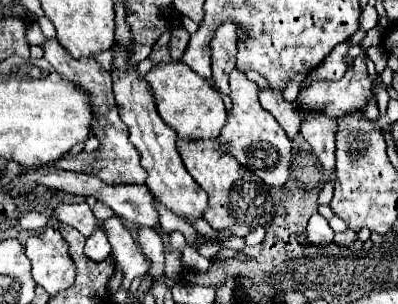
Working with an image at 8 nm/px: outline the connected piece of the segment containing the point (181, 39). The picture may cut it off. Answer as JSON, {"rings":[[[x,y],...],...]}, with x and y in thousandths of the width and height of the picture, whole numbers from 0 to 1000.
{"rings":[[[435,92],[430,99],[430,132],[425,132],[425,171],[435,197],[450,197],[470,158],[475,138],[475,105],[465,92]]]}

